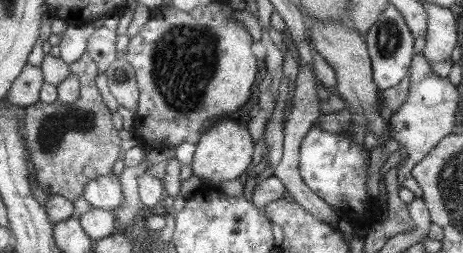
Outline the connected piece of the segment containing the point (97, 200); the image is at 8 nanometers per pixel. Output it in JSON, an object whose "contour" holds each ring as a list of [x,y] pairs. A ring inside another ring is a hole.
{"contour":[[[112,172],[88,184],[85,196],[94,208],[116,211],[124,205],[124,184],[120,177]]]}

